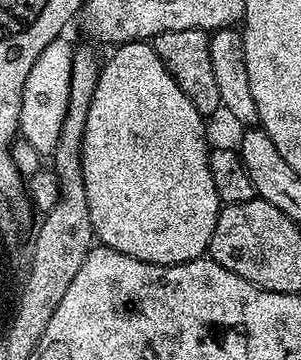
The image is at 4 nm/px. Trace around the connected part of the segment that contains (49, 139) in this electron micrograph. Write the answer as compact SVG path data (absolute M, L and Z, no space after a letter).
M66 38L48 42L48 46L44 46L44 54L40 54L40 58L36 58L36 66L32 66L32 70L28 70L28 82L24 82L18 130L21 139L27 140L39 154L53 153L56 140L60 138L60 126L64 126L64 114L68 110L68 82L72 82L74 49L75 45L69 44Z

